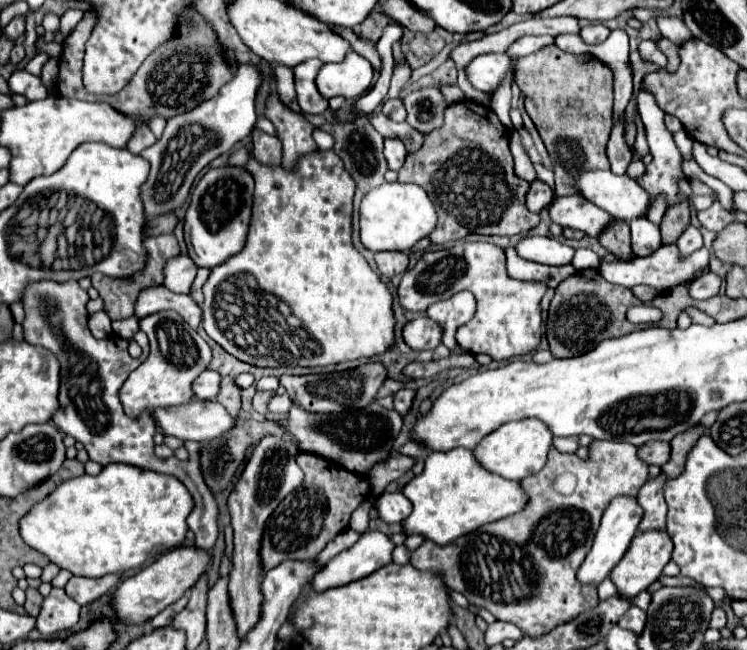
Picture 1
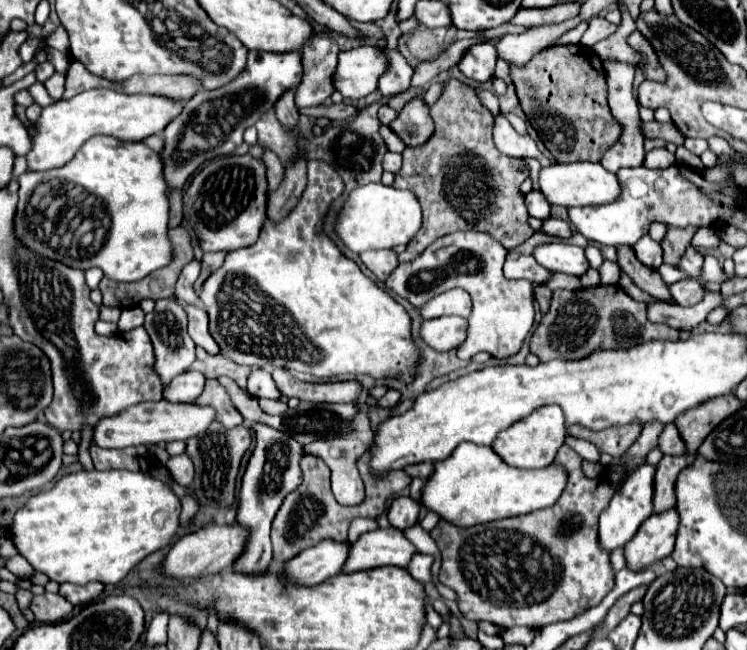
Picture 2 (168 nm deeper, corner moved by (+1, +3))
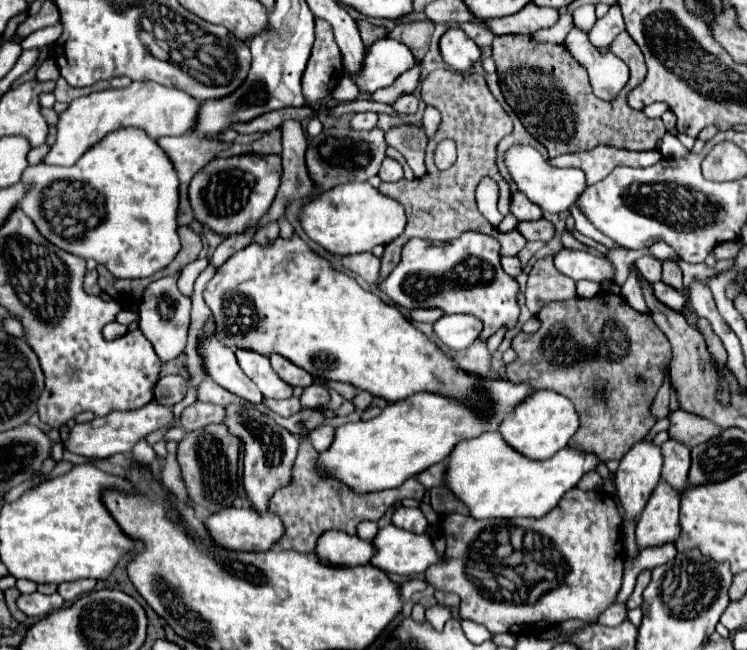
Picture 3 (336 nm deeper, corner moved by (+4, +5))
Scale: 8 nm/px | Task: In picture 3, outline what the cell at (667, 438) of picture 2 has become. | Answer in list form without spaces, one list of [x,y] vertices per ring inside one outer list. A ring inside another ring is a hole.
[[[673,410],[669,412],[669,438],[677,440],[689,448],[703,444],[705,440],[711,440],[713,436],[717,436],[717,432],[723,432],[723,428],[719,428],[717,424],[699,418],[695,414],[689,414],[685,410]]]

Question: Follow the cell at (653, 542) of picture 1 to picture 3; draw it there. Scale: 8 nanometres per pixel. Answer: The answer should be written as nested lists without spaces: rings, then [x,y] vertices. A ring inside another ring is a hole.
[[[657,484],[643,514],[637,520],[637,548],[653,548],[673,544],[679,536],[679,492]]]

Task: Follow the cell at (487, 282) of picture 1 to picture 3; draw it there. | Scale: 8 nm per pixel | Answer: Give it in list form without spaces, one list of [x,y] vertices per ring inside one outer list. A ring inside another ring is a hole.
[[[467,230],[459,238],[445,244],[413,238],[401,252],[399,266],[379,284],[379,288],[397,304],[405,308],[437,306],[445,314],[473,314],[483,322],[479,334],[487,342],[499,328],[515,328],[519,322],[519,284],[505,274],[499,262],[499,242],[483,232]]]

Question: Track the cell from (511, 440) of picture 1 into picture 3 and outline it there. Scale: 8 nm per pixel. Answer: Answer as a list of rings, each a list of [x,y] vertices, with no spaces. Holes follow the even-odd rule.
[[[539,390],[529,400],[525,400],[525,404],[521,404],[521,408],[517,408],[517,412],[513,412],[513,416],[505,420],[505,424],[501,424],[499,432],[503,440],[519,454],[531,460],[547,460],[555,452],[567,446],[577,426],[579,426],[579,418],[569,398],[565,398],[555,390]]]

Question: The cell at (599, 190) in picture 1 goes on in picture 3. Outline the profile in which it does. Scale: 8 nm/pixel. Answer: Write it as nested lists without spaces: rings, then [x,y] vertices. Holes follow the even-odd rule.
[[[513,146],[509,148],[505,156],[507,168],[511,172],[511,178],[517,182],[519,190],[529,196],[537,206],[541,206],[543,212],[565,212],[571,208],[571,204],[581,196],[581,192],[587,188],[585,172],[579,168],[553,168],[547,164],[547,160],[531,146]]]

